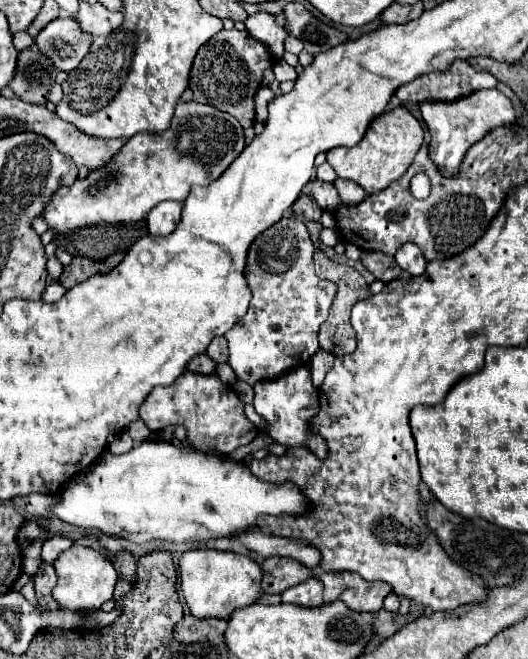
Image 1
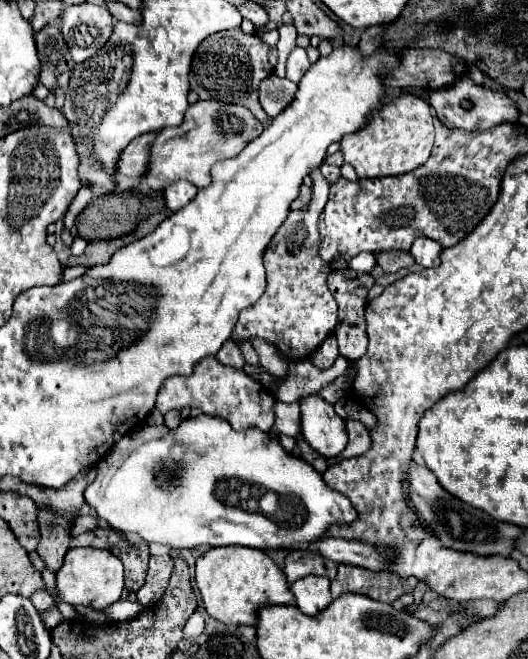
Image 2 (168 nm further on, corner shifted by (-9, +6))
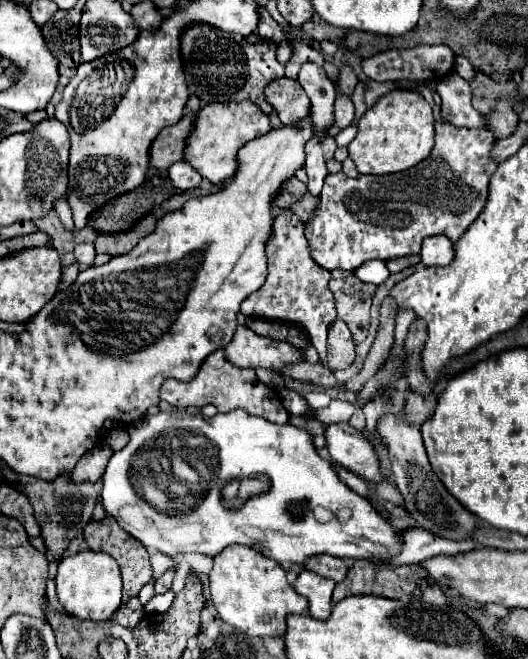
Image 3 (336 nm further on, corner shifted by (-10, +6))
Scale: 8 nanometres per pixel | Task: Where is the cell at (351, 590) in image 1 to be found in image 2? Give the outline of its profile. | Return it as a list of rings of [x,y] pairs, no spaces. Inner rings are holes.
[[[339,564],[337,566],[337,578],[331,582],[331,594],[333,598],[341,596],[343,592],[357,592],[363,596],[369,596],[377,602],[393,602],[401,594],[411,592],[417,586],[417,578],[399,578],[391,572],[373,572],[367,568],[351,566],[351,564]]]

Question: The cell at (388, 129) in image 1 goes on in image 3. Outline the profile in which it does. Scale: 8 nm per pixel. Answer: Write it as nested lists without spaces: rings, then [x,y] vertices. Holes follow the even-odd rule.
[[[392,90],[358,120],[358,136],[350,142],[348,152],[360,174],[392,174],[416,166],[428,158],[432,148],[434,118],[430,104],[418,92]]]

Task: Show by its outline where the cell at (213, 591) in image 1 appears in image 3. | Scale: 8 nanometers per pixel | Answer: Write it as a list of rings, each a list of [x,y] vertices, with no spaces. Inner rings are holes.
[[[238,544],[228,546],[228,550],[214,558],[214,568],[210,572],[210,592],[224,622],[258,638],[284,636],[286,618],[290,614],[304,614],[308,610],[308,600],[288,584],[286,572],[278,562],[272,562],[256,550]]]

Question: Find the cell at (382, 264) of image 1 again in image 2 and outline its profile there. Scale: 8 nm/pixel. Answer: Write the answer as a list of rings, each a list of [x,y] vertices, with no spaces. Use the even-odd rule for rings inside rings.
[[[379,252],[375,258],[385,272],[397,272],[401,268],[411,268],[415,264],[409,252]]]

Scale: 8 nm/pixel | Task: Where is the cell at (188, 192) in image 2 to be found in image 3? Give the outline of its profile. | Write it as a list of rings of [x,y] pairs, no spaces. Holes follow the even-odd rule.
[[[178,160],[170,166],[170,180],[172,184],[184,192],[184,190],[192,190],[192,188],[198,188],[198,184],[202,182],[202,176],[198,174],[198,170],[194,170],[186,160]]]

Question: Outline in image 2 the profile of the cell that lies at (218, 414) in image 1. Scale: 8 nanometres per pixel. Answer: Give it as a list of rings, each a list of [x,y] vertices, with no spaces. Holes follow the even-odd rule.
[[[213,356],[203,358],[191,376],[171,376],[163,382],[155,408],[161,414],[167,414],[169,410],[181,410],[181,408],[199,408],[209,416],[223,418],[231,424],[233,430],[249,430],[249,428],[259,428],[267,432],[273,424],[273,404],[275,398],[267,394],[267,388],[249,378],[243,370],[225,366],[217,362]]]

